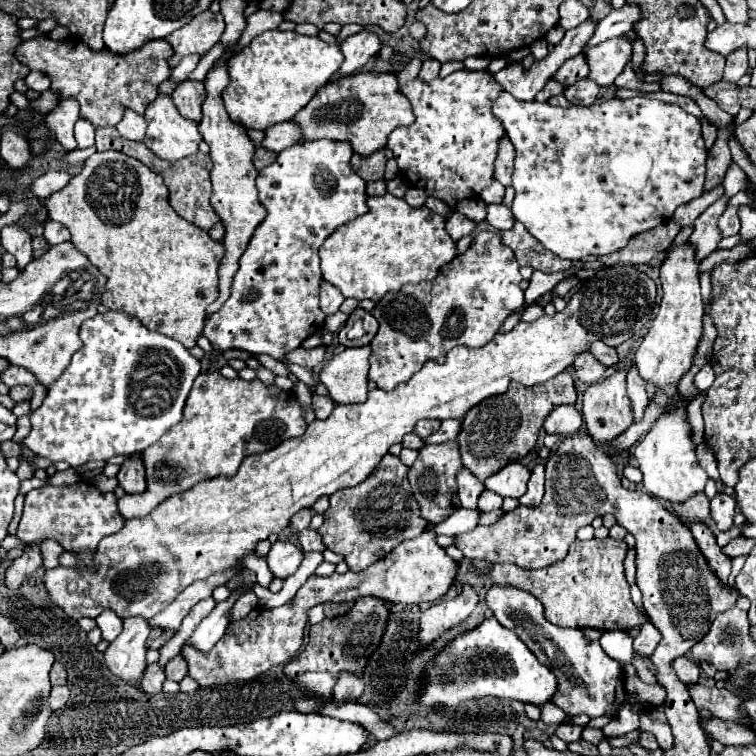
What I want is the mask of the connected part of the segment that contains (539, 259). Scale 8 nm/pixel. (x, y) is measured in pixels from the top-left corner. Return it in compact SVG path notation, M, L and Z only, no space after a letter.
M515 223L513 229L499 233L503 243L515 251L515 257L521 265L531 265L537 271L553 273L553 271L565 271L571 267L571 261L565 261L557 257L555 253L549 253L545 247L541 247L529 231L523 227L523 223Z

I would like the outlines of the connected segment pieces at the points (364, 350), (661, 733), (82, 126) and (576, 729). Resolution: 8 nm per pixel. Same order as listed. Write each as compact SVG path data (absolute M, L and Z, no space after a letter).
M371 347L346 348L335 355L319 373L319 381L329 389L337 405L363 403L367 397L369 355Z
M641 711L641 731L647 731L651 735L655 735L657 743L661 749L669 749L673 747L673 735L671 735L671 727L669 723L663 721L649 721L649 713Z
M79 119L79 121L75 123L75 139L77 139L79 149L89 147L89 145L95 143L95 129L93 129L85 119Z
M563 723L563 725L559 725L559 727L557 727L555 735L557 735L559 739L563 739L565 743L573 743L573 741L581 739L581 731L583 731L583 727L581 727L581 725L573 725L573 723Z

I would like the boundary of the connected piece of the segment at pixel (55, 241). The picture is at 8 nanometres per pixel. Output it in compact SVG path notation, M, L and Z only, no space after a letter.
M47 221L45 227L43 227L43 237L49 245L59 245L59 243L65 243L69 241L69 231L61 225L61 223L55 223L55 221Z

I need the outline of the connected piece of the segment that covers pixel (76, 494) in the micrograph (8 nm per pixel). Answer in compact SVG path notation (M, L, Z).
M77 481L69 487L45 485L41 489L29 491L25 497L25 509L17 537L25 545L41 539L55 539L65 551L77 555L75 567L91 567L99 541L105 535L117 533L123 525L125 519L117 509L117 497L113 493L103 493L89 481Z

